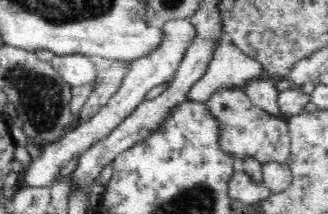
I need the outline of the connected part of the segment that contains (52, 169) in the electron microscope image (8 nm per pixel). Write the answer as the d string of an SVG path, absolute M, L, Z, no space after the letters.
M176 19L168 21L161 29L163 43L148 56L132 61L129 67L129 72L122 80L118 91L109 99L109 102L101 109L101 111L94 115L90 120L80 120L78 123L72 125L70 129L58 139L46 145L40 156L32 158L30 163L24 167L22 174L19 177L18 187L52 187L56 177L60 175L60 171L70 163L72 157L76 157L84 153L95 141L102 139L113 131L126 117L134 113L134 109L144 101L146 93L160 85L168 79L174 77L177 72L184 54L191 45L195 35L196 29L192 26L189 19Z

